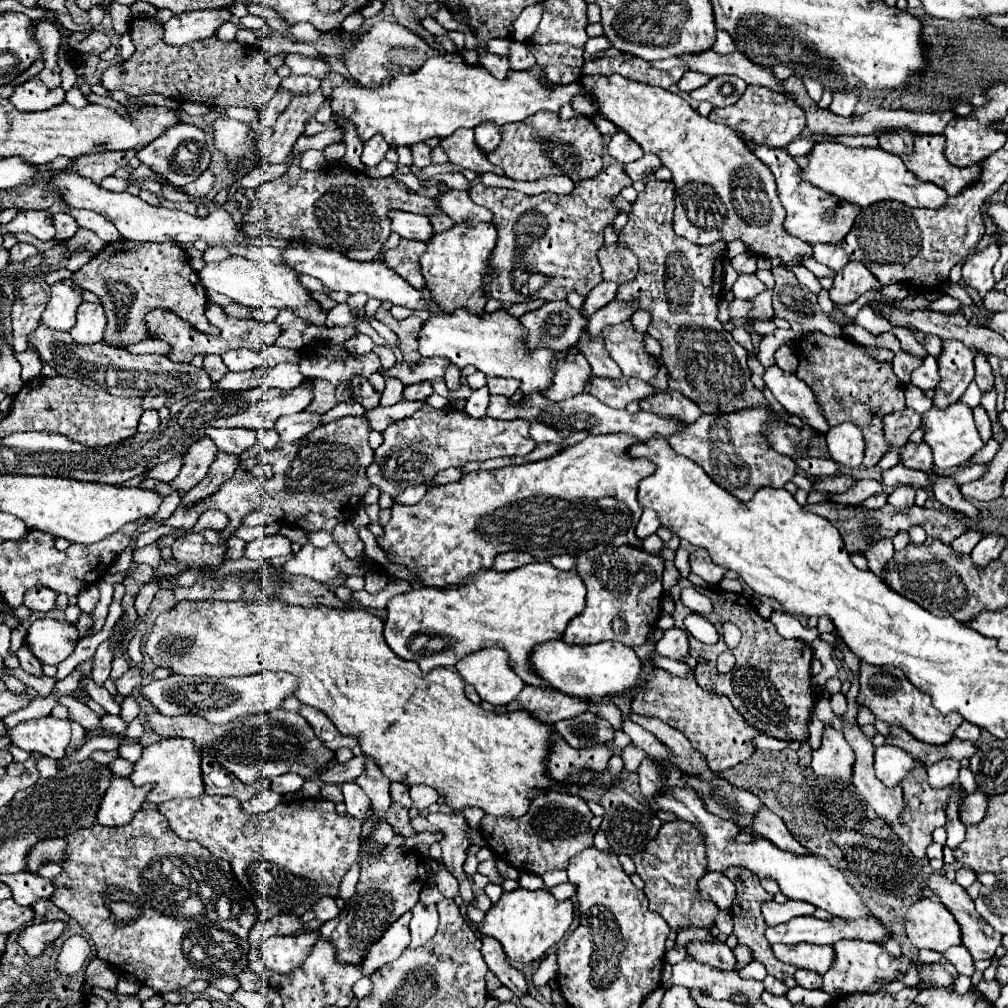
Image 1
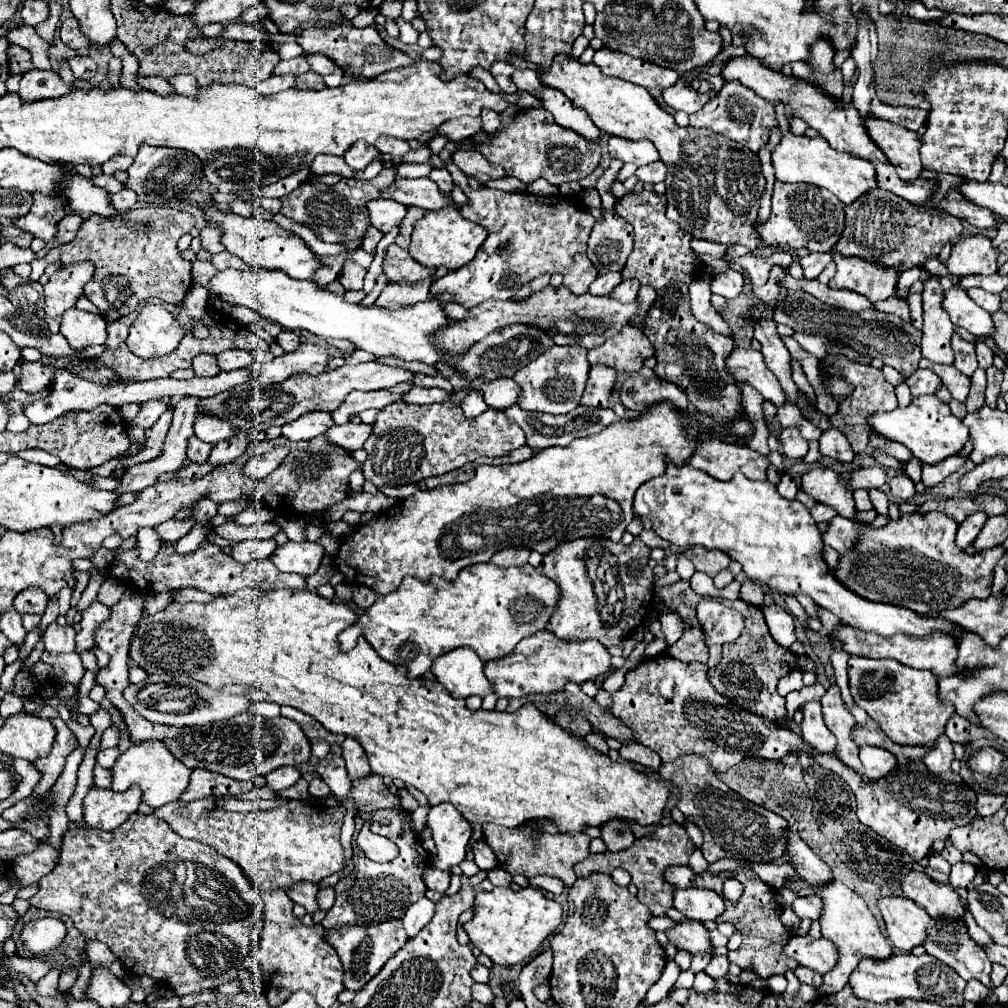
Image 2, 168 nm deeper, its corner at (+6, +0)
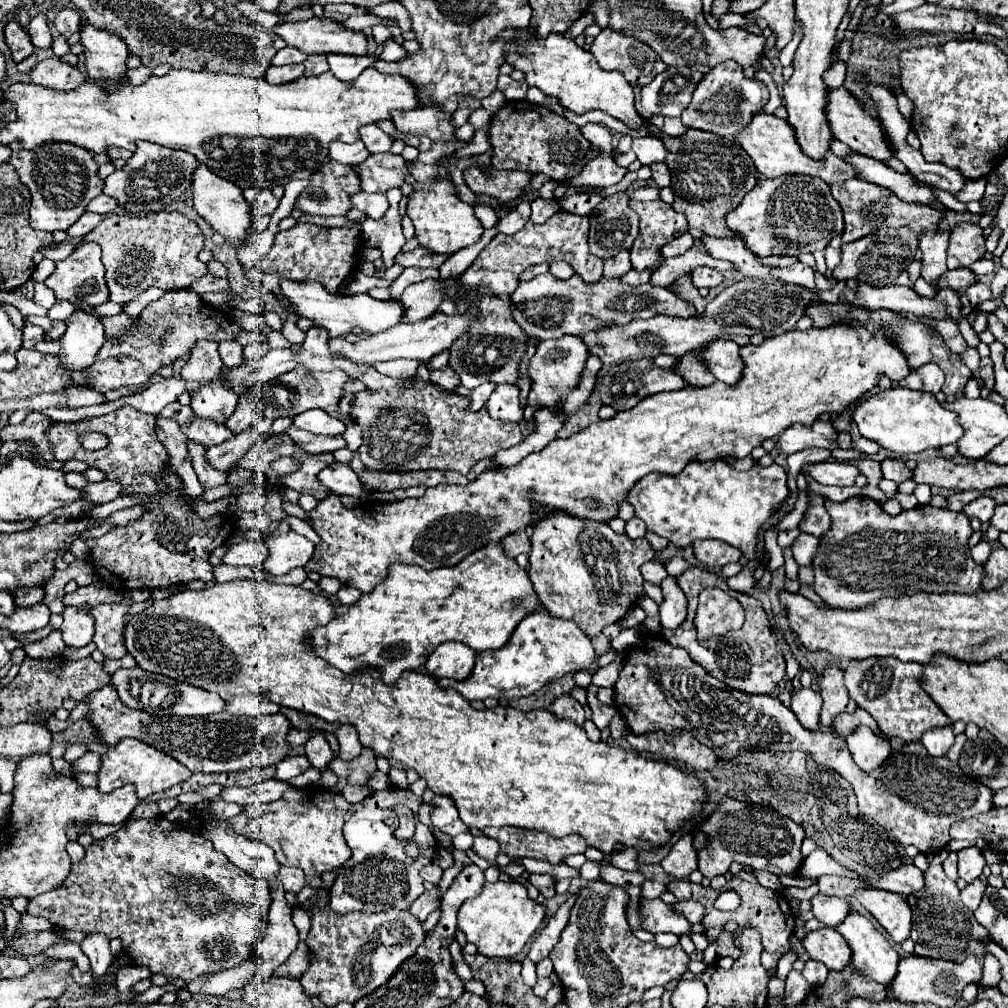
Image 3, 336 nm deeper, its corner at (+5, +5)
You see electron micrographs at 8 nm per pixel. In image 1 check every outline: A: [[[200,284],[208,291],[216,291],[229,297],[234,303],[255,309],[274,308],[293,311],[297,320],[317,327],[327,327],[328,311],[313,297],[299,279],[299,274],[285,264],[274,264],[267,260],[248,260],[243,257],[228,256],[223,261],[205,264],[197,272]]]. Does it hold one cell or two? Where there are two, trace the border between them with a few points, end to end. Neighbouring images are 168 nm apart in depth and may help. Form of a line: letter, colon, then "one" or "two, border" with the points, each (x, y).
A: one

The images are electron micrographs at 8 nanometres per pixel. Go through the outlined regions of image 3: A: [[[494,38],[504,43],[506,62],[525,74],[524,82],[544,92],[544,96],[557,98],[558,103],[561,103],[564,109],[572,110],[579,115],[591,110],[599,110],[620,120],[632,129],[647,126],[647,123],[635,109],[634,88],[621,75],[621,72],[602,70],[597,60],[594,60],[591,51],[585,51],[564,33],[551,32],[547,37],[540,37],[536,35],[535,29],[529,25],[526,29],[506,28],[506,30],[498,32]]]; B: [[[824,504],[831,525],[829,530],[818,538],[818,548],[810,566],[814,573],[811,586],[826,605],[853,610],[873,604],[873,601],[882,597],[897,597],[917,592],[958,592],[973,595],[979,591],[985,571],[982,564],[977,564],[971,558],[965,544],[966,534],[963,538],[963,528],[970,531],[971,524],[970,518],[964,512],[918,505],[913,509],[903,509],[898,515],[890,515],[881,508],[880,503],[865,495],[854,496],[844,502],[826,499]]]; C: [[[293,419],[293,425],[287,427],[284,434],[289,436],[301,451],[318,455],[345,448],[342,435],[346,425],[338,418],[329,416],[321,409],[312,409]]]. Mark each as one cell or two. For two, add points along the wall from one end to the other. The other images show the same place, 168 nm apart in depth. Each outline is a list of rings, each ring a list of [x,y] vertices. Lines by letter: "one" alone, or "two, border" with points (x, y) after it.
A: one
B: one
C: two, border (292, 426), (313, 434), (341, 435)

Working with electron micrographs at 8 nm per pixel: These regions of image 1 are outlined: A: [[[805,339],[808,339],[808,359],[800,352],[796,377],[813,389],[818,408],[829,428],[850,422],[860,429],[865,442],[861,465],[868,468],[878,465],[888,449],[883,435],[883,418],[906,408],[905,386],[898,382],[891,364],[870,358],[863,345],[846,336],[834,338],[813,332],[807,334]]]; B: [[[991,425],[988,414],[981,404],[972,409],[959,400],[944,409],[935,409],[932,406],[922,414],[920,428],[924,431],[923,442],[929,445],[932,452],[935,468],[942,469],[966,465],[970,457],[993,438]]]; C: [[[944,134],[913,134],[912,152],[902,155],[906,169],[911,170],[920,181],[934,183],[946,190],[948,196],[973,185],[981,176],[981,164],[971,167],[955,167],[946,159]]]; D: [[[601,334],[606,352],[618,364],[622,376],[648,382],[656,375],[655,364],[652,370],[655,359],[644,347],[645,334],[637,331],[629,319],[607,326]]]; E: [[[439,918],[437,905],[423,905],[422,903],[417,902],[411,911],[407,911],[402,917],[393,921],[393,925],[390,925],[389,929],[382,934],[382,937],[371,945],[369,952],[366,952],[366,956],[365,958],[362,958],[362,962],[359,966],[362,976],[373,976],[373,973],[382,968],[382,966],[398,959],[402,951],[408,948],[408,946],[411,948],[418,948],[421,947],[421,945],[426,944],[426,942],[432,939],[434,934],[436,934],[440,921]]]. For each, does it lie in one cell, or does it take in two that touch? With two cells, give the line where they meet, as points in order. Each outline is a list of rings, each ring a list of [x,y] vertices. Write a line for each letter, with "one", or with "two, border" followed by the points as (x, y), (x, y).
A: one
B: two, border (972, 409), (971, 414), (976, 430), (984, 443)
C: one
D: one
E: two, border (411, 911), (411, 917), (408, 921), (409, 945)

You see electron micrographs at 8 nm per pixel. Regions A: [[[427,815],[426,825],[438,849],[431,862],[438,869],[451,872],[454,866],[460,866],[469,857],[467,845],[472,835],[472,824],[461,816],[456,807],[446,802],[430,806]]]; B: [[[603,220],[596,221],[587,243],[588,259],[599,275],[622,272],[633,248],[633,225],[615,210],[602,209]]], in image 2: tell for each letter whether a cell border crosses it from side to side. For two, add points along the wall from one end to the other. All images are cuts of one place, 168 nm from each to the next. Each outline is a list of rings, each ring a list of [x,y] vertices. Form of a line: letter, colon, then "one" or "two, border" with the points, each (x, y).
A: one
B: one

